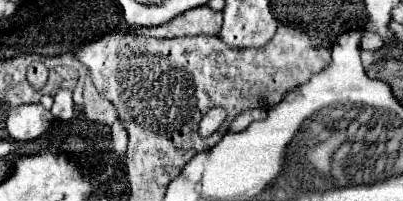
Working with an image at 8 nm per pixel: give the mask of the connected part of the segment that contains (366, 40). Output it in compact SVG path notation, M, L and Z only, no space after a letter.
M366 31L364 35L362 35L362 41L360 41L360 49L370 49L370 51L378 51L380 47L384 45L384 41L376 35L376 33L372 33L372 31Z

